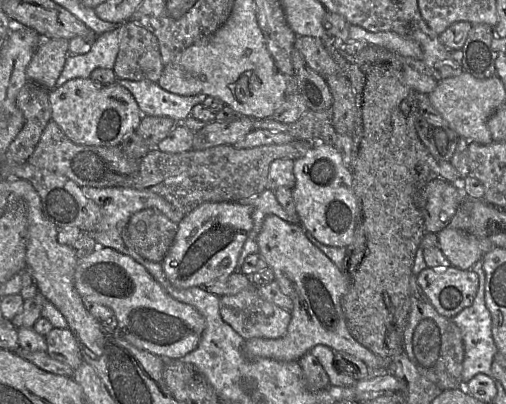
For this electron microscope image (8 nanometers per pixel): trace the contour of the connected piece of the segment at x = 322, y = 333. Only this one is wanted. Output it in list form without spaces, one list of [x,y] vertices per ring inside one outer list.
[[[269,214],[257,236],[259,253],[274,273],[281,290],[293,301],[287,333],[280,338],[245,340],[243,353],[248,360],[270,358],[298,361],[318,345],[353,355],[371,371],[389,371],[392,361],[385,361],[358,342],[349,332],[342,311],[342,298],[348,290],[348,278],[318,247],[311,243],[299,223],[291,223]]]

